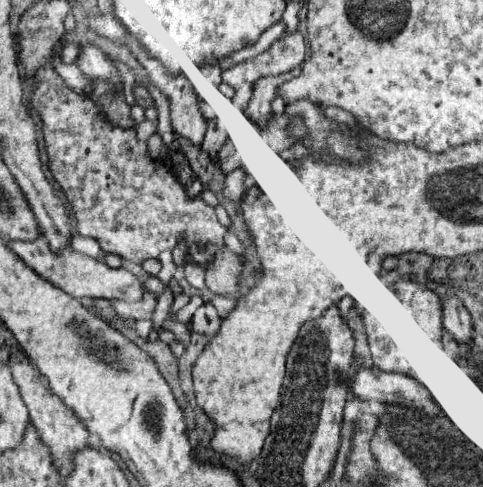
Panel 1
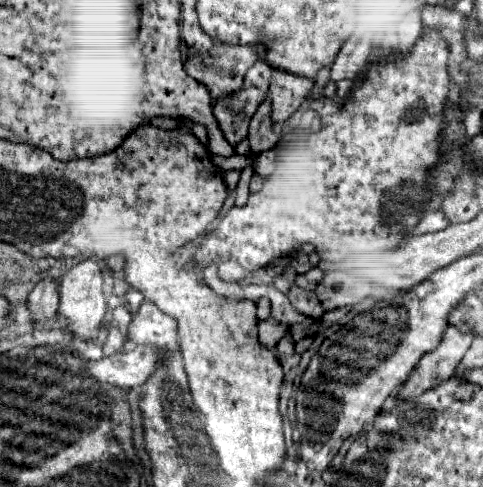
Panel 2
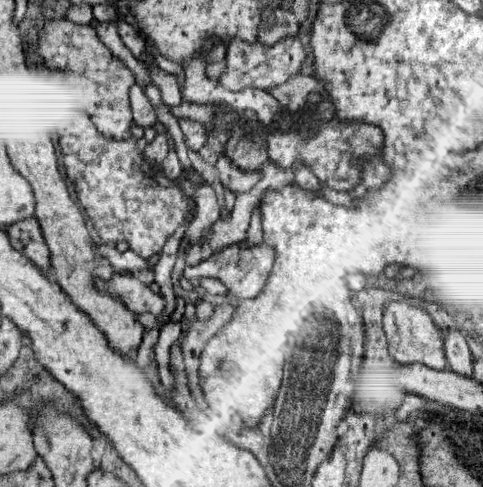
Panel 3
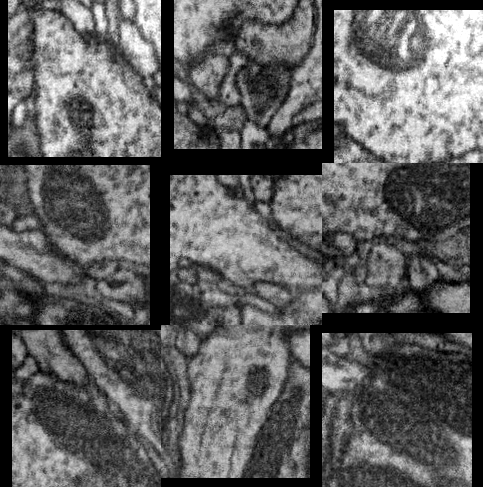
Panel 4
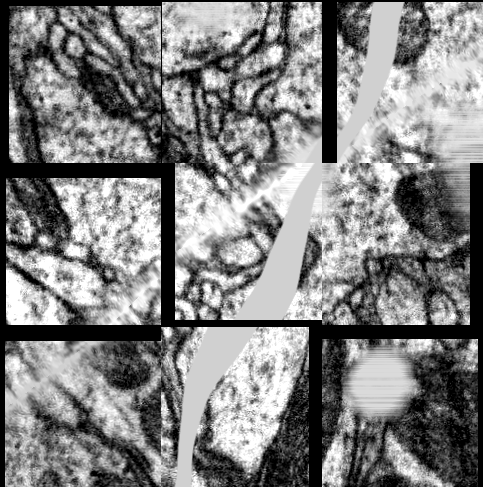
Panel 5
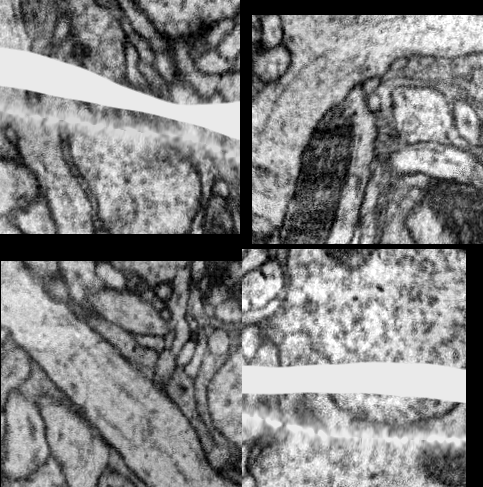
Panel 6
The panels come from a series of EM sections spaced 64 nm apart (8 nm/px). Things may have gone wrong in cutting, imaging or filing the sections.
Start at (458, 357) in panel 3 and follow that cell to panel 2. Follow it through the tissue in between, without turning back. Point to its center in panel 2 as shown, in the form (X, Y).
(43, 302)

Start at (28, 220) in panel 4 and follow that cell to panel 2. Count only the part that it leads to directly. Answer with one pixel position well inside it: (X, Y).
(433, 222)

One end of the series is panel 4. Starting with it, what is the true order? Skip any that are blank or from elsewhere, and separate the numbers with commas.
4, 2, 5, 1, 6, 3

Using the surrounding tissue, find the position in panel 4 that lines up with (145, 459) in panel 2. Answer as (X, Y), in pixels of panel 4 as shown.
(326, 466)

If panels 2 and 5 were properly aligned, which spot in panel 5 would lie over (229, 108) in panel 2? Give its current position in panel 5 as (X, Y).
(238, 110)

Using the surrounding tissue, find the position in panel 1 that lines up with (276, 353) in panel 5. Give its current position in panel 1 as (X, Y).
(262, 355)

